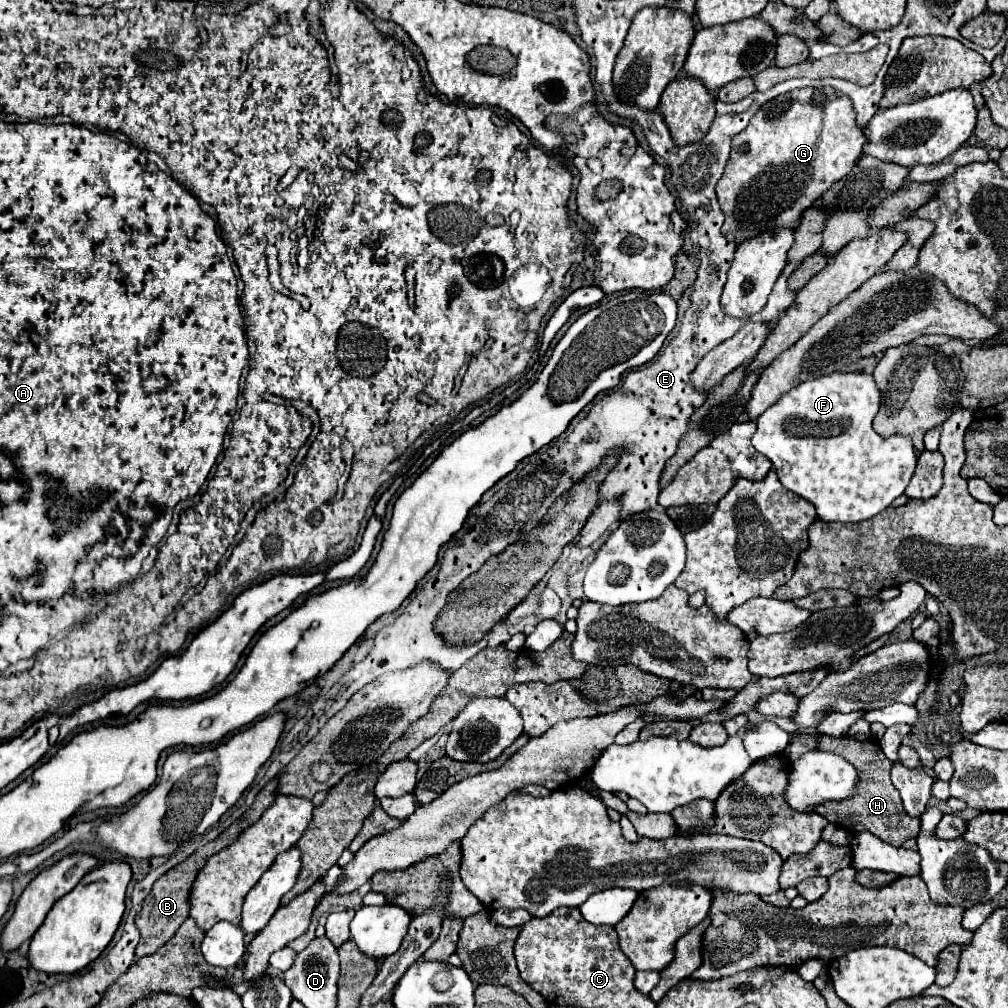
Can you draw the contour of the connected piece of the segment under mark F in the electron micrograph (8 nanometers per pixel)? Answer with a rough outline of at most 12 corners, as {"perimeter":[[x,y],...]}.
{"perimeter":[[871,373],[803,381],[753,447],[819,519],[859,523],[903,495],[909,437],[871,423]]}

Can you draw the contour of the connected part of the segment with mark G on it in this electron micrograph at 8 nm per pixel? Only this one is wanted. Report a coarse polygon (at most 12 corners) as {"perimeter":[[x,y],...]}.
{"perimeter":[[847,95],[759,107],[717,183],[737,245],[797,227],[857,165]]}

